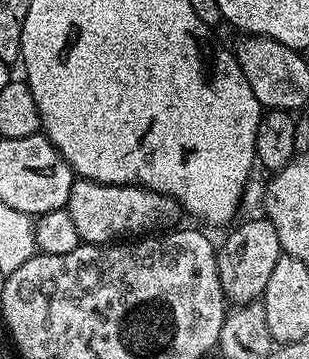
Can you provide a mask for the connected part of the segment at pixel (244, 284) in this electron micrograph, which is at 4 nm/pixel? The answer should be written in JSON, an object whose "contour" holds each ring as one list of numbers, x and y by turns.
{"contour":[[268,218,260,219,243,221,217,248,217,273,221,279,221,289,225,291,226,301,234,305,250,304,264,297,271,270,283,254,275,226,271,226]]}

